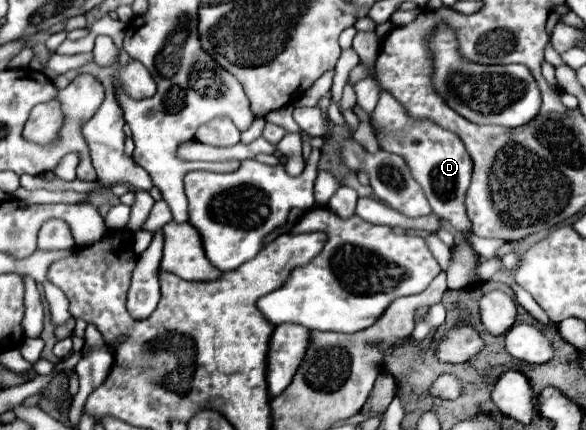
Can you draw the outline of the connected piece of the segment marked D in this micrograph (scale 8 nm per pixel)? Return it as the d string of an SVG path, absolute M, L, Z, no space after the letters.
M386 91L380 93L380 101L378 101L374 113L370 115L370 125L374 129L380 149L384 149L388 153L396 153L406 161L412 177L420 183L432 211L440 219L450 221L450 225L456 231L470 233L472 225L464 211L464 195L466 195L466 189L468 189L470 177L472 177L472 159L470 159L462 139L456 133L442 129L434 121L414 119Z

